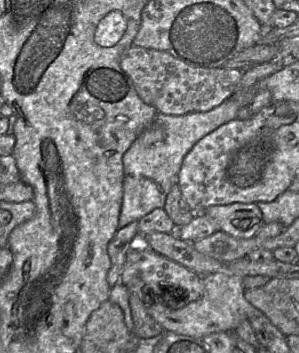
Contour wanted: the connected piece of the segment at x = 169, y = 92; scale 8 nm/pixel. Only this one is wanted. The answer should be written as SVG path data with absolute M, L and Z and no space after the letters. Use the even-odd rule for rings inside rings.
M133 45L121 55L120 67L132 80L139 97L146 104L154 106L158 113L167 115L205 112L216 108L236 93L243 75L239 69L193 67L167 52Z

